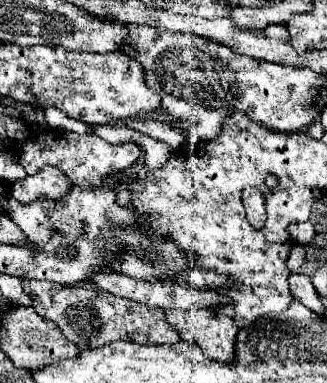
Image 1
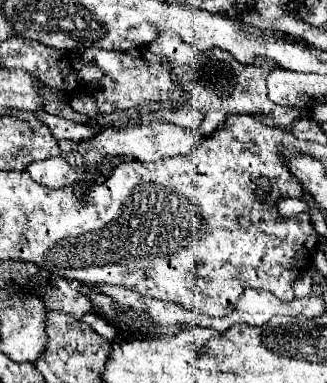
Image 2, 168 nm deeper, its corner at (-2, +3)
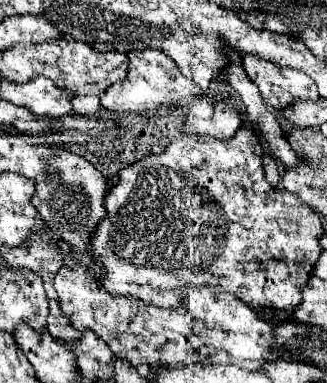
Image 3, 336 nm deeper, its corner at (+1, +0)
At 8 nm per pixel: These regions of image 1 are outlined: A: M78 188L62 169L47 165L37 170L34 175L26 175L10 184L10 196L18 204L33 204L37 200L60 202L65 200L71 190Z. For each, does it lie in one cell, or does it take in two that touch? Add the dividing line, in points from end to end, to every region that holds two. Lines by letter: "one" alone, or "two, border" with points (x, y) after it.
A: one

